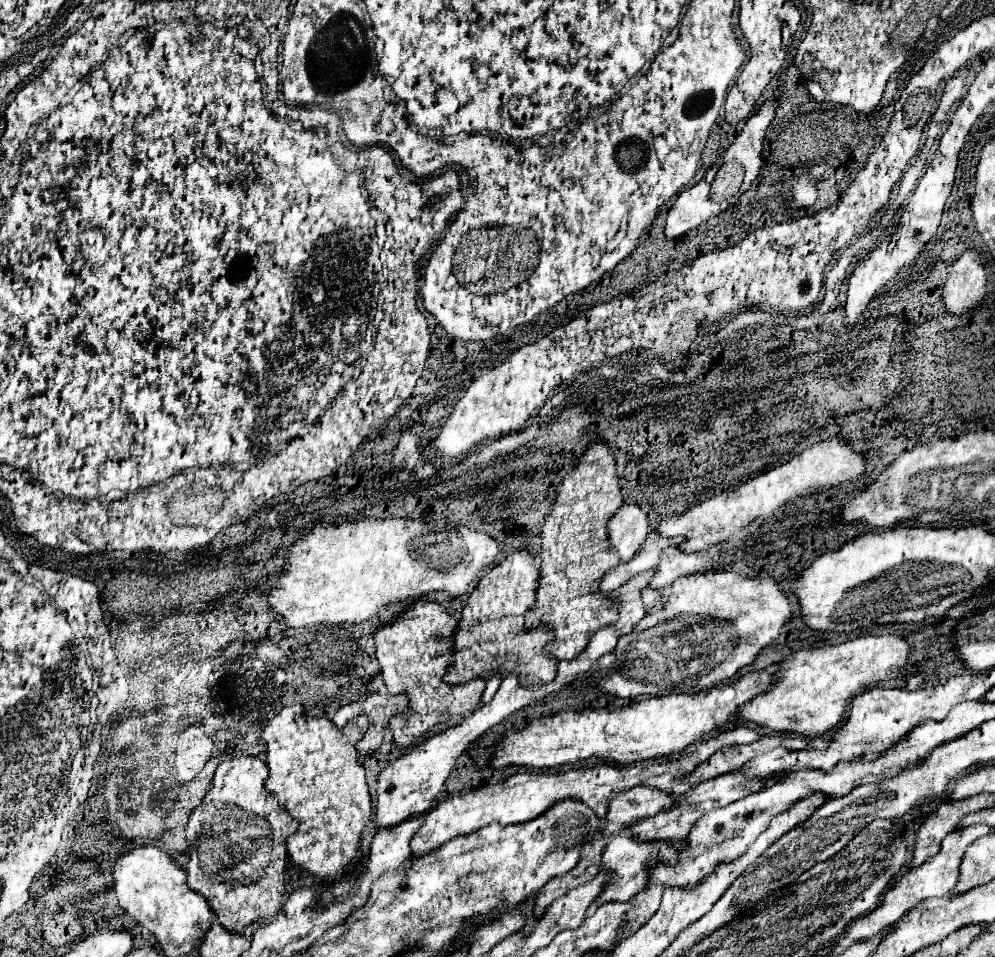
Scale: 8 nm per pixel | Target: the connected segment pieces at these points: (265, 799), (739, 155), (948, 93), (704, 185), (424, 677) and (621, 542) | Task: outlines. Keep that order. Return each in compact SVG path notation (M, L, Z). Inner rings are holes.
M241 754L221 762L213 776L213 790L207 792L201 804L191 810L187 824L187 884L191 890L207 898L209 908L217 914L217 922L229 932L237 934L243 934L247 926L267 922L279 912L279 906L285 902L283 870L287 864L287 838L297 830L297 820L293 820L287 810L275 800L275 796L265 790L267 776L267 762L263 758L259 760L259 756Z
M767 100L761 104L761 108L745 122L745 128L735 136L733 144L727 148L723 160L737 160L745 166L745 182L741 186L741 194L749 190L751 182L759 174L761 152L763 152L763 140L769 124L775 118L775 112L779 108L779 100Z
M960 77L952 78L946 85L944 92L940 98L939 107L952 106L956 101L960 100L965 94L965 80Z
M711 168L699 184L695 184L693 188L679 194L679 198L675 200L675 204L667 212L665 236L669 240L683 236L691 228L697 228L699 224L703 224L711 216L717 216L721 210L727 210L731 206L729 204L731 200L717 204L709 198L713 176L715 176L715 168Z
M421 598L389 622L381 624L375 632L377 660L387 692L401 694L405 690L409 698L407 710L389 720L397 746L411 746L423 736L423 728L435 728L439 722L453 724L453 718L465 718L481 702L485 680L477 678L465 684L445 684L441 680L447 672L447 660L451 658L449 644L439 640L439 634L445 634L443 630L453 630L453 616L441 604Z
M623 502L621 508L611 516L607 524L607 534L611 544L617 548L621 560L629 560L649 534L647 516L637 504Z

